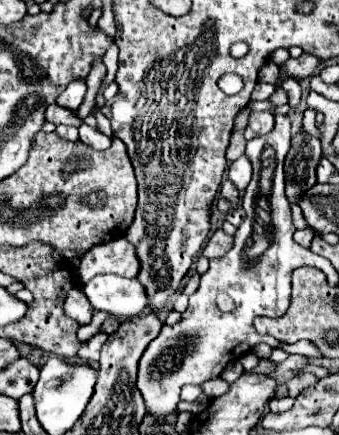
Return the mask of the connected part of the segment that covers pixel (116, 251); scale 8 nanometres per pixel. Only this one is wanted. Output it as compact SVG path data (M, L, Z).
M117 238L99 246L93 246L77 268L77 278L87 284L97 274L117 274L135 278L139 272L139 260L133 246L125 238Z

